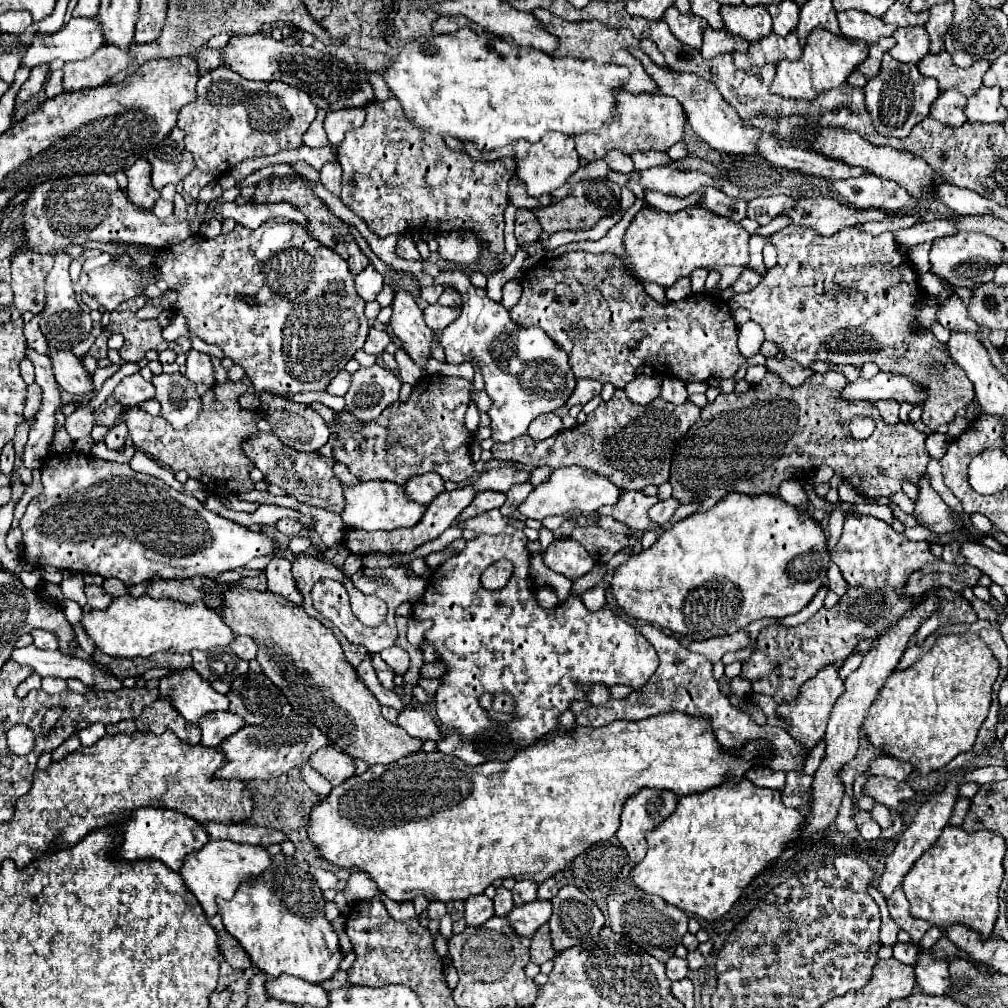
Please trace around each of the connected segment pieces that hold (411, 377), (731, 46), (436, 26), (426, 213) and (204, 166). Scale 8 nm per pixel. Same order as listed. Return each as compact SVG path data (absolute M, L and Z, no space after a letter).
M402 348L396 352L394 358L398 362L398 376L400 376L400 380L410 384L410 386L414 386L422 378L420 376L420 368L412 360L408 360L408 354L404 354Z
M706 28L704 30L704 44L700 48L704 58L714 58L716 54L724 54L724 52L736 52L736 50L746 50L748 42L740 36L730 34L728 30L714 30L714 28Z
M440 16L434 24L432 24L432 34L438 36L438 34L448 34L448 32L456 32L460 30L462 26L470 26L470 28L476 28L474 22L466 20L464 16L456 16L456 18L446 18L446 16Z
M390 98L386 102L376 102L372 106L366 106L366 122L356 128L356 130L350 130L344 140L340 142L338 146L338 158L336 158L342 166L342 202L358 216L366 222L366 226L380 238L384 236L390 236L390 234L408 234L408 232L432 232L434 234L440 234L440 232L450 232L450 230L472 230L480 242L488 244L488 248L494 252L494 254L502 254L504 252L504 208L508 206L508 180L514 176L516 172L516 162L514 158L500 158L496 162L476 162L474 158L470 158L466 152L462 150L450 150L446 144L444 144L444 138L440 134L430 134L426 130L420 130L414 122L410 122L406 116L404 116L404 108L400 106L400 102L396 98Z
M216 68L204 74L198 80L196 92L196 102L184 106L178 116L178 128L186 132L186 150L192 152L196 162L196 168L182 180L184 190L192 196L192 204L187 207L187 218L193 234L200 229L196 204L200 190L206 184L214 182L220 174L232 170L242 160L270 156L288 148L300 148L302 136L318 112L304 90L284 82L264 84L246 80L230 68Z

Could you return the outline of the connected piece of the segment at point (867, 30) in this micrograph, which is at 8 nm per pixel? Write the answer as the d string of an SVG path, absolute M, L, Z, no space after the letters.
M844 10L844 12L838 12L836 16L840 22L840 32L846 38L850 38L850 40L858 38L868 44L876 42L876 38L892 36L898 28L898 26L882 22L882 18L874 18L870 14L860 12L860 10Z

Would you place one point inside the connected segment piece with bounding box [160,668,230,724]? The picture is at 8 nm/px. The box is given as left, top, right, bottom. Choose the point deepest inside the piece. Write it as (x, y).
(191, 695)

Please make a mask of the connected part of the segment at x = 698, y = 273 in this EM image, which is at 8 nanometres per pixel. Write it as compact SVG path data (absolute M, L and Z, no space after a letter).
M694 270L690 280L692 280L692 290L694 292L704 292L704 282L706 282L706 276L708 276L710 270Z

